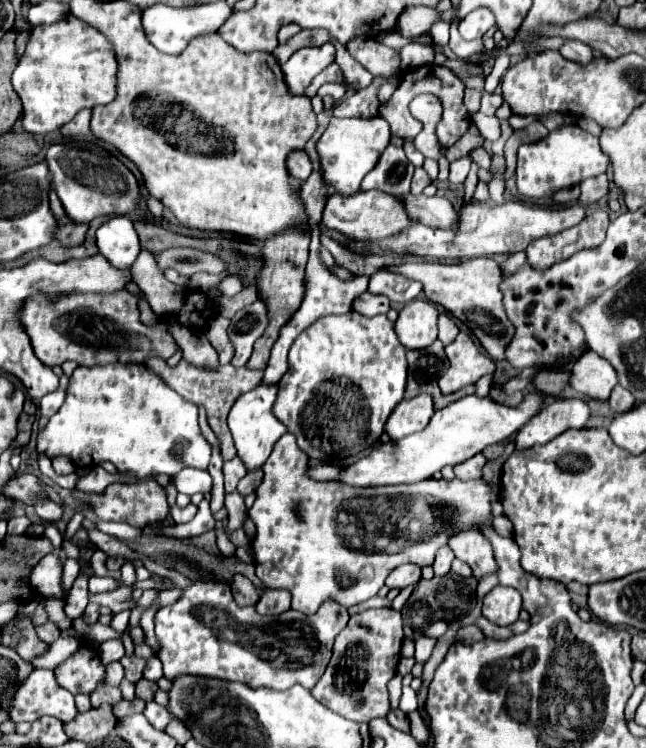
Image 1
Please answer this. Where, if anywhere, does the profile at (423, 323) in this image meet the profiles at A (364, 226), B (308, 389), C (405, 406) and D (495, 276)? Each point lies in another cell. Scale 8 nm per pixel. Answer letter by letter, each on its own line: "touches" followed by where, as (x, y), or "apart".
A: apart
B: touches (398, 338)
C: apart
D: touches (430, 301)

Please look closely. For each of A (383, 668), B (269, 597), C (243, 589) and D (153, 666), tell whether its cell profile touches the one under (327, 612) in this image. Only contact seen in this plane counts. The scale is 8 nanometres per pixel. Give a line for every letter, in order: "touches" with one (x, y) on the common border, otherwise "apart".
A: touches (331, 653)
B: touches (269, 614)
C: touches (236, 602)
D: touches (161, 663)

